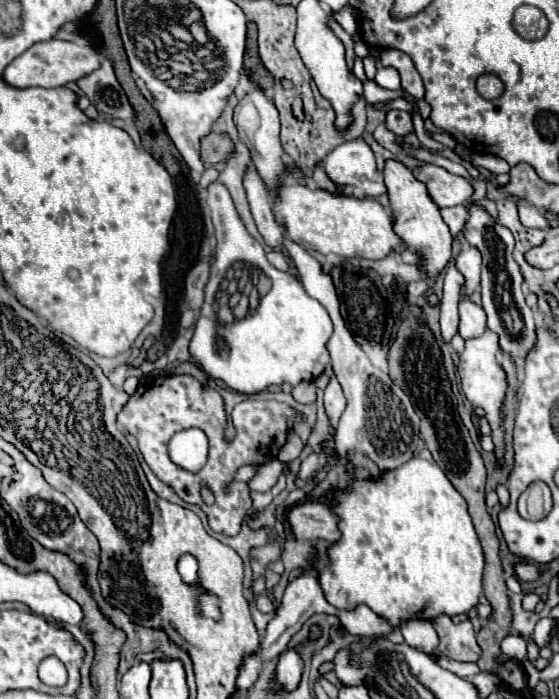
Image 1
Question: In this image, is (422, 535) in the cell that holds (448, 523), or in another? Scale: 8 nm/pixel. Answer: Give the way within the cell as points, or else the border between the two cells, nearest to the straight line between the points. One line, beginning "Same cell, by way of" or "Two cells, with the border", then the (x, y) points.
Same cell, by way of (431, 524)

